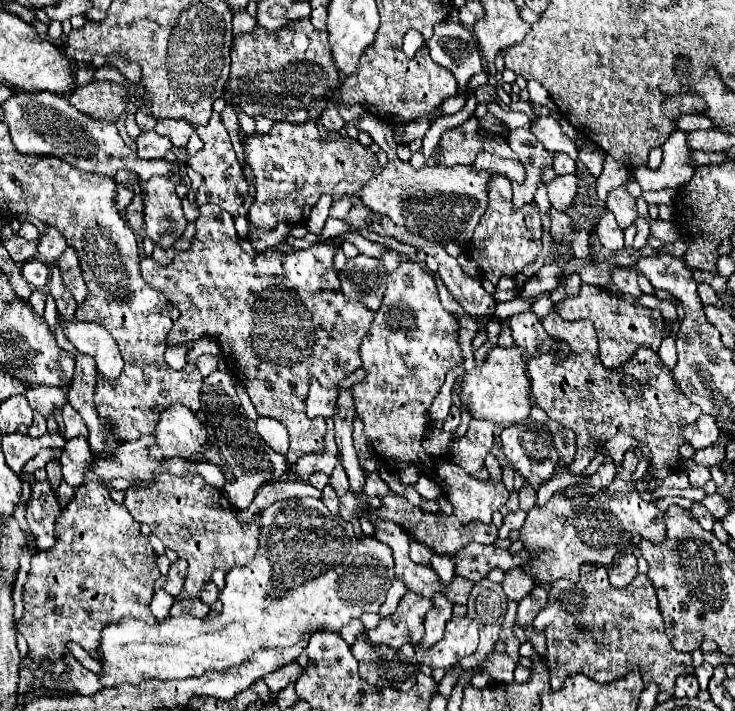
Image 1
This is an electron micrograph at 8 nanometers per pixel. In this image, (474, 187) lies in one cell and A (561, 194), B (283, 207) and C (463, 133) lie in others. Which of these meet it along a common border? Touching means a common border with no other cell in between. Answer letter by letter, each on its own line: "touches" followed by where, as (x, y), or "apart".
A: apart
B: touches (360, 189)
C: touches (454, 165)

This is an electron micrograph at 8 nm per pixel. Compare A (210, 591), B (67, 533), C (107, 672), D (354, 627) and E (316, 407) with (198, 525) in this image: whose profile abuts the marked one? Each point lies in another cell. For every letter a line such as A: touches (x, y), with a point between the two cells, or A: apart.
A: touches (202, 588)
B: touches (131, 513)
C: touches (256, 550)
D: apart
E: apart

